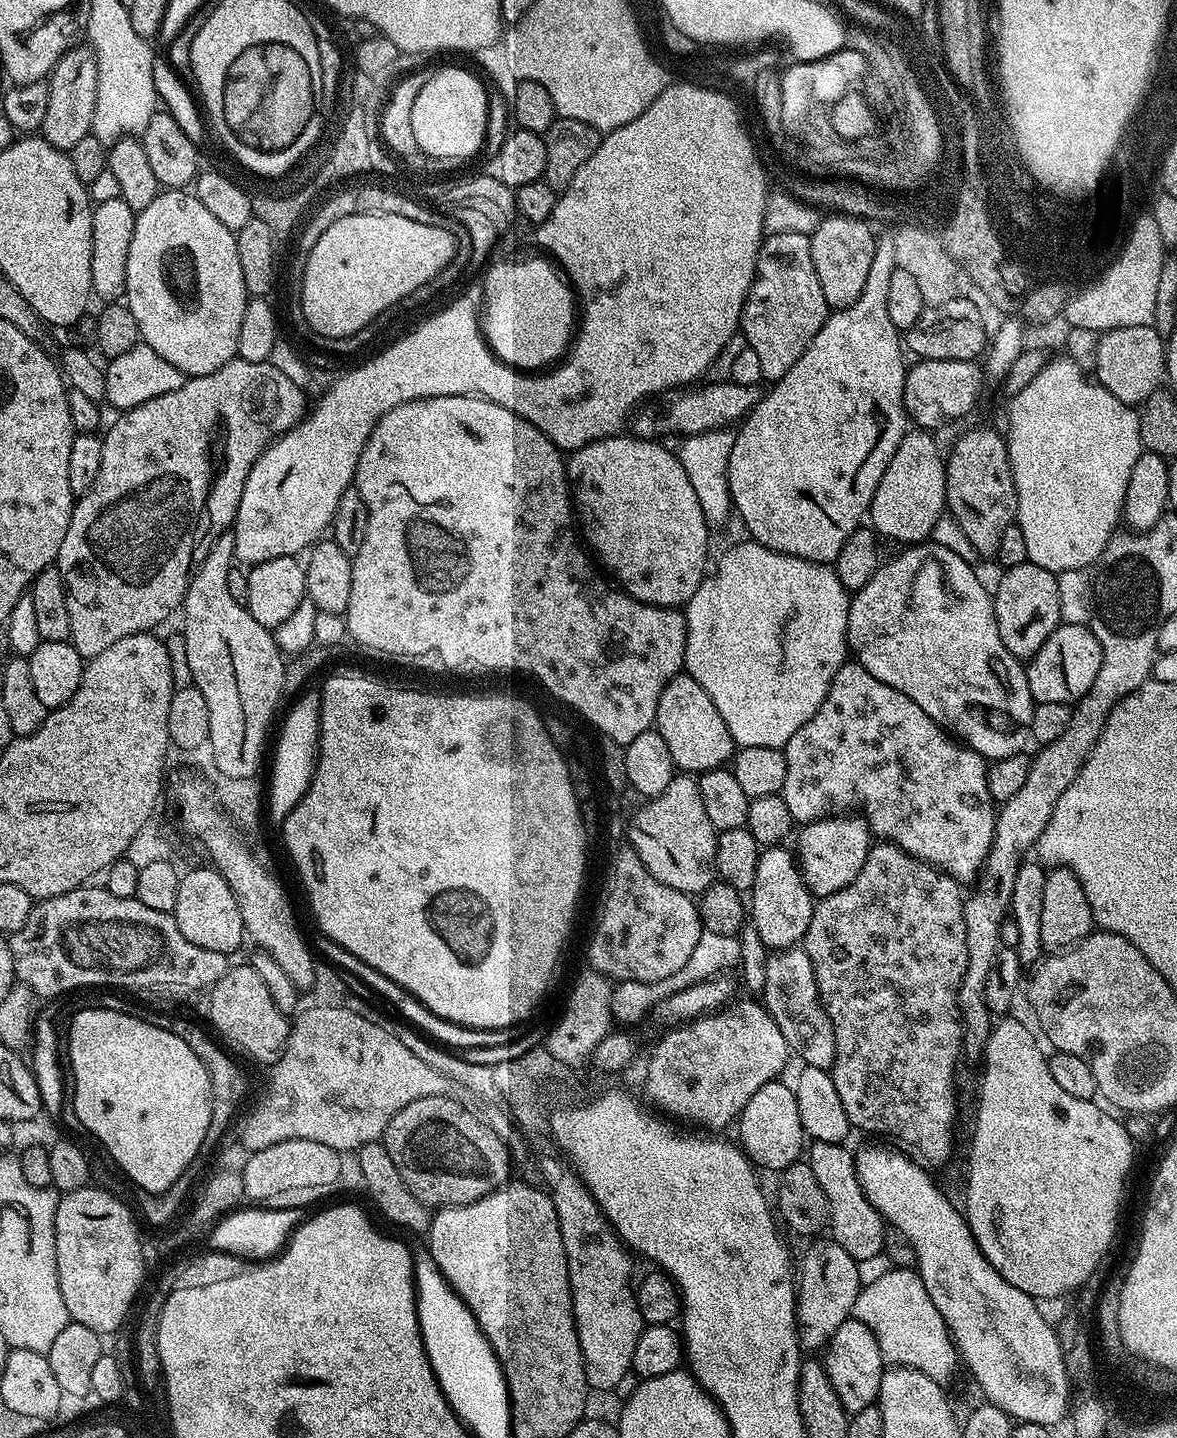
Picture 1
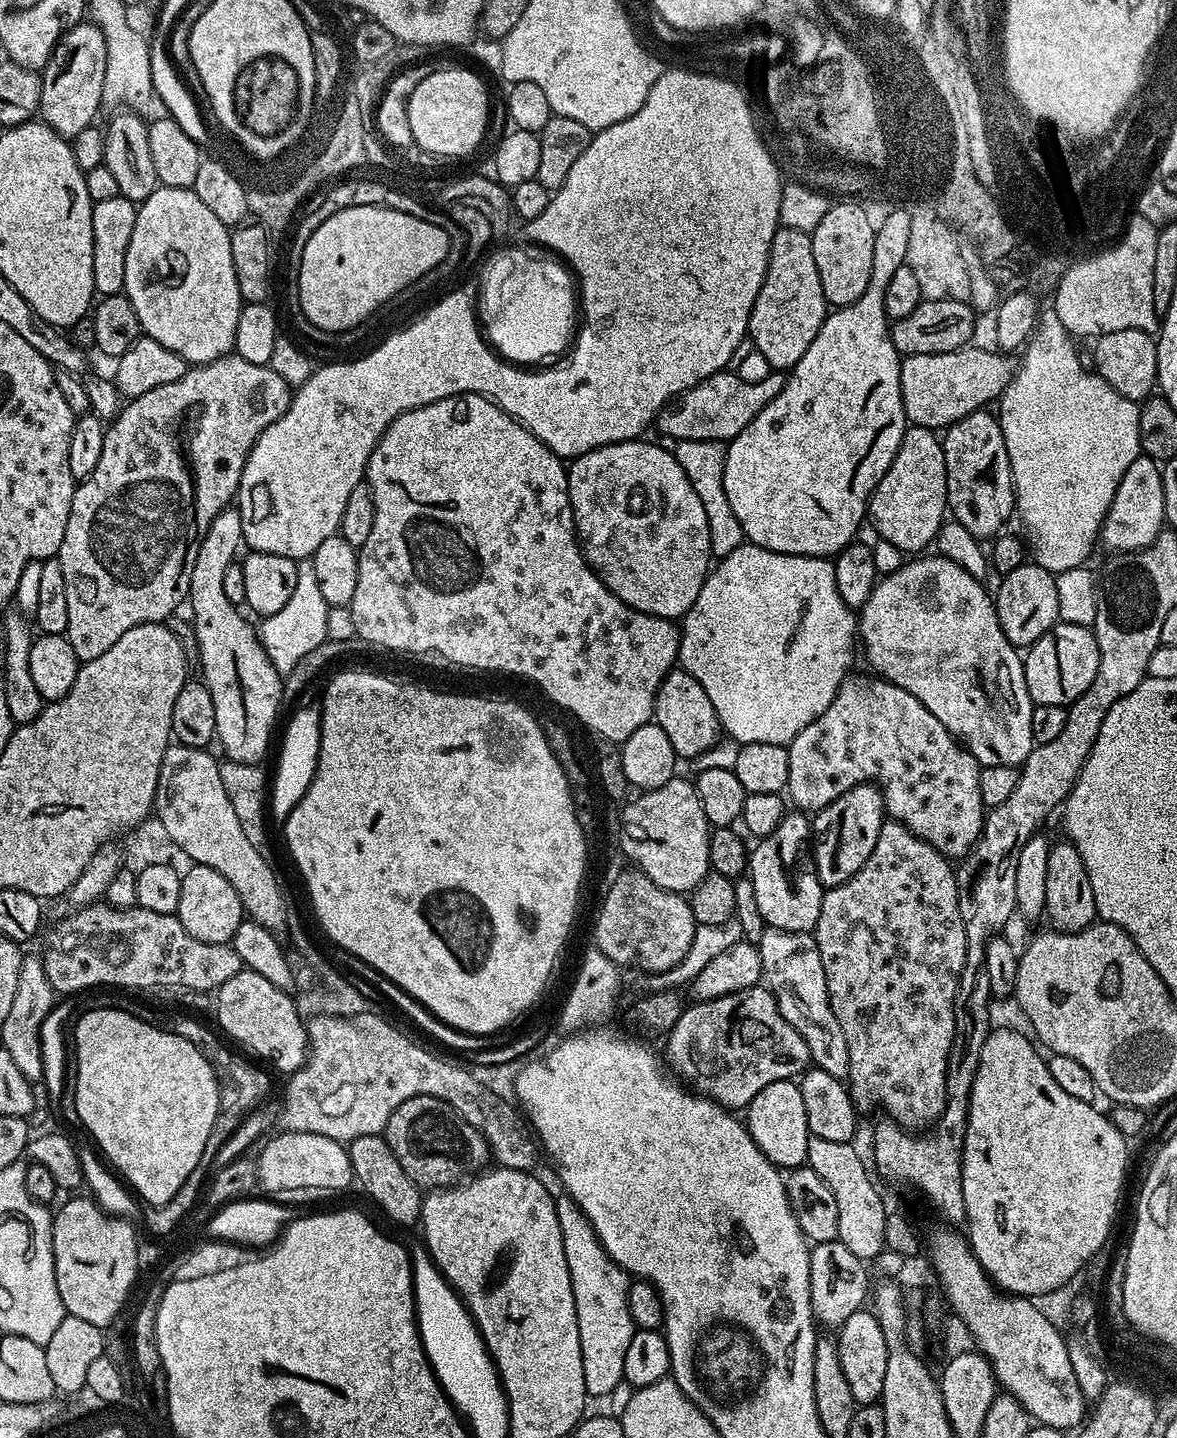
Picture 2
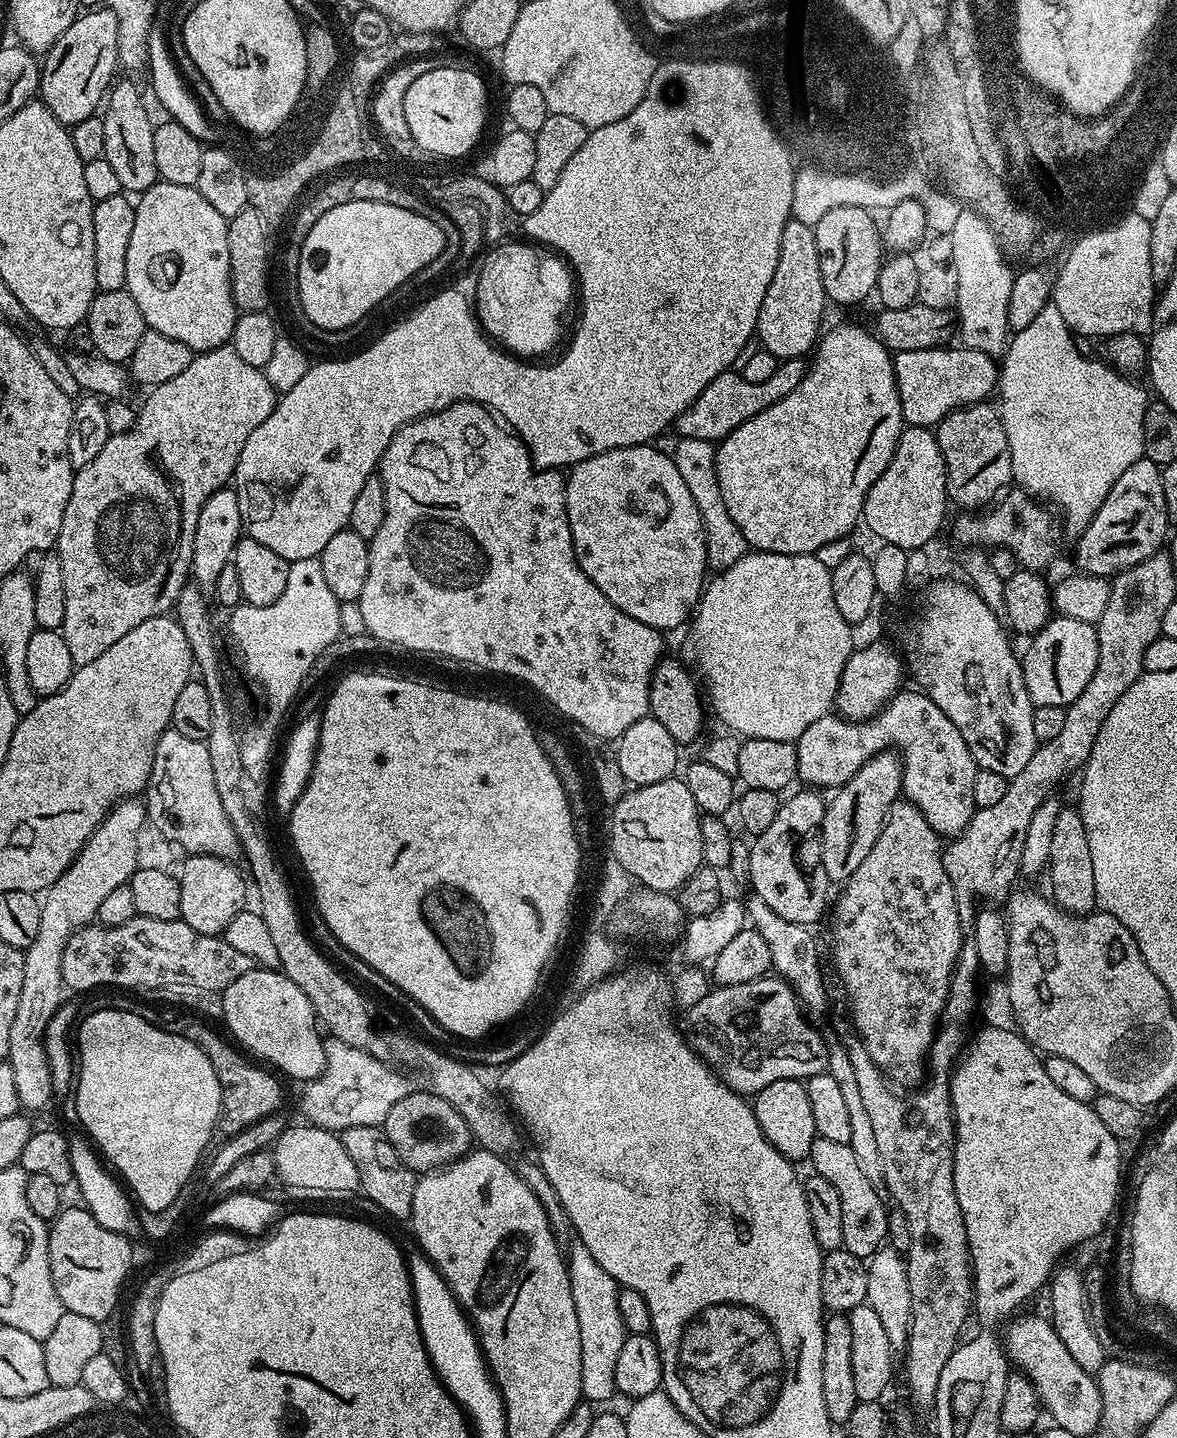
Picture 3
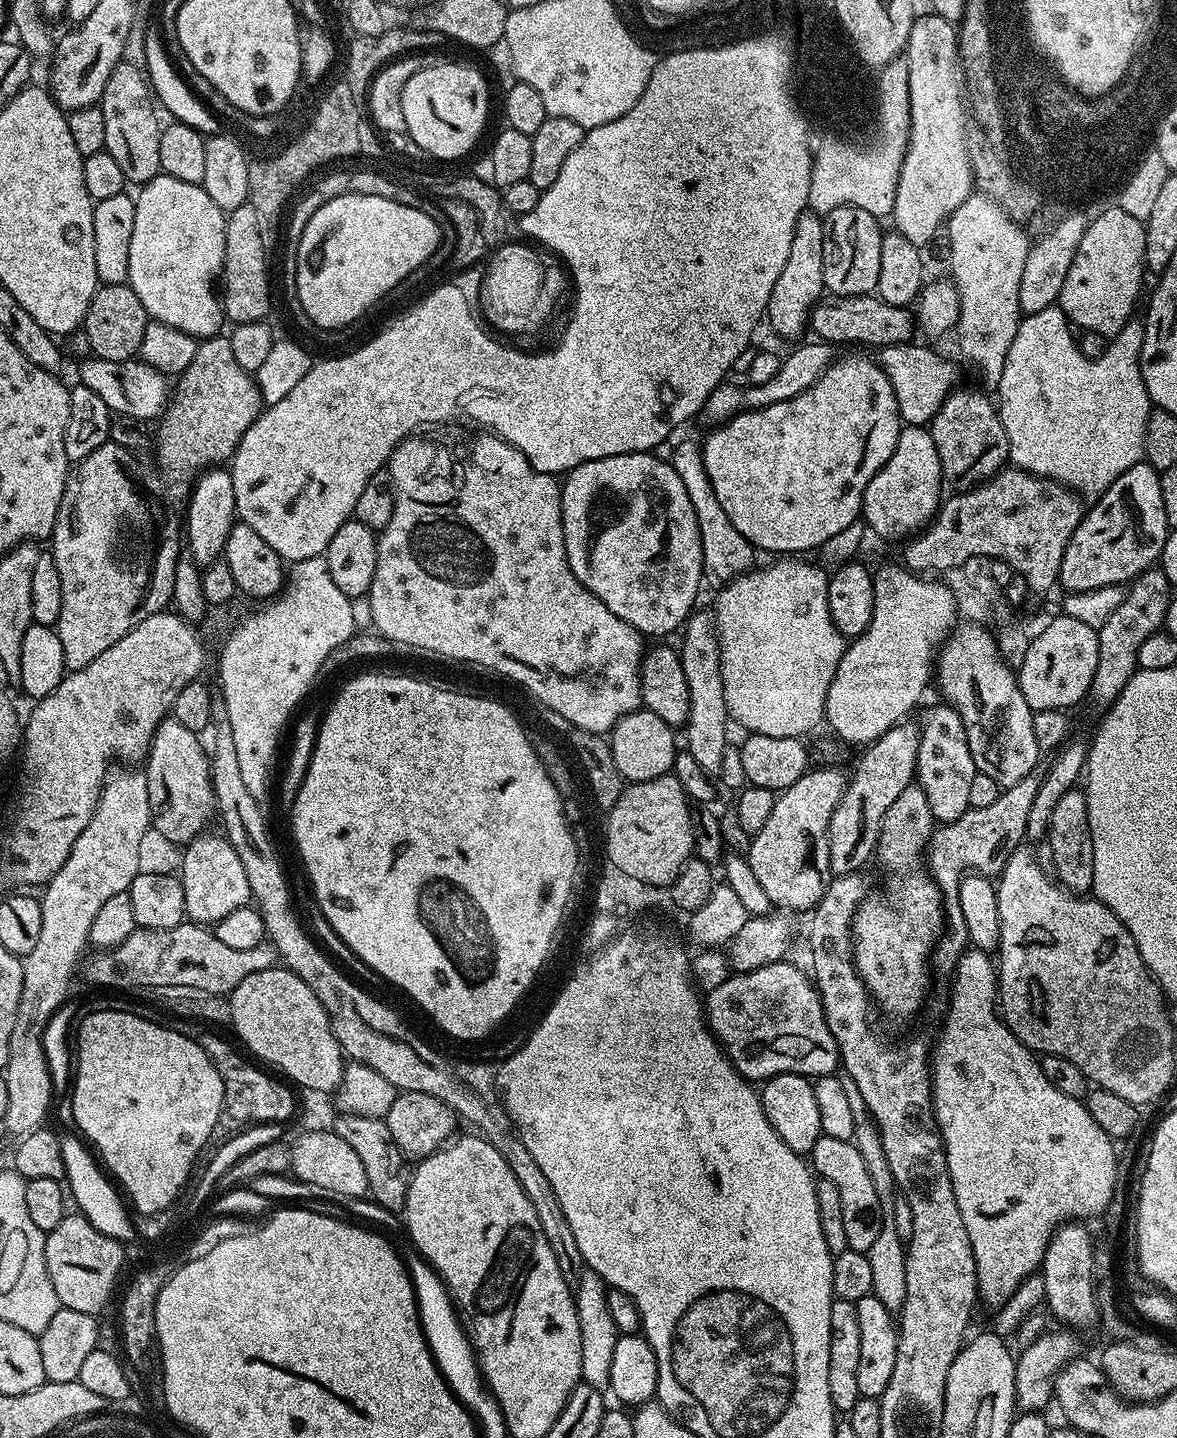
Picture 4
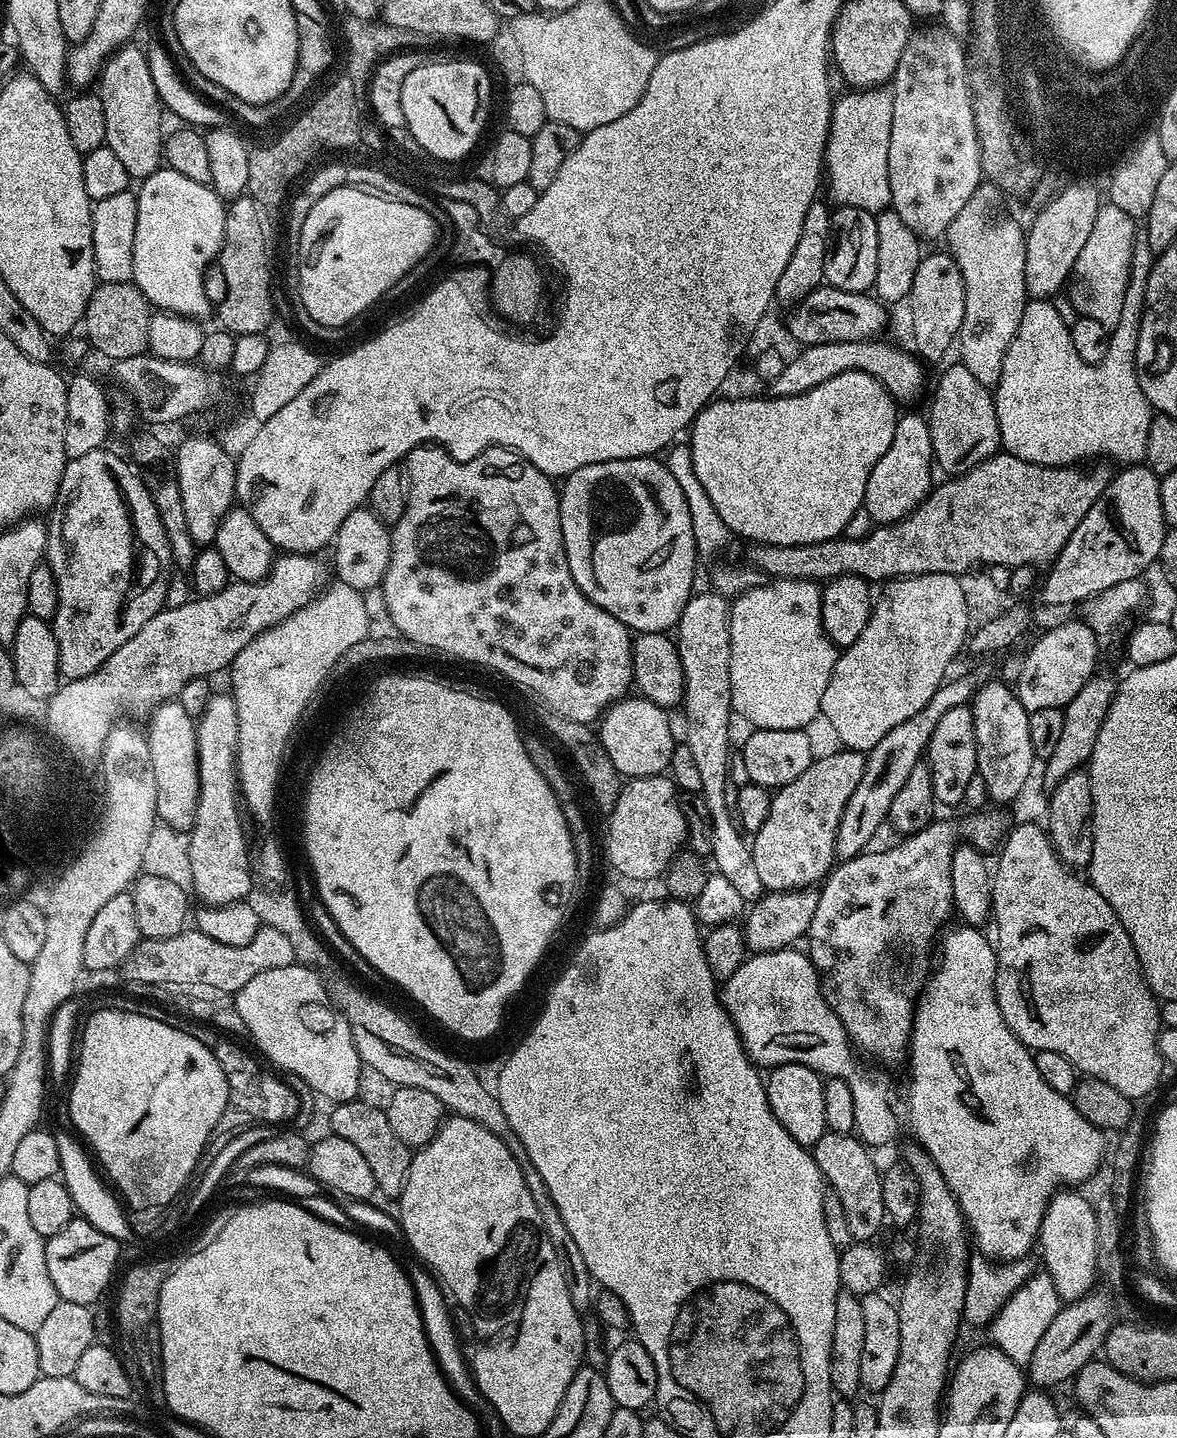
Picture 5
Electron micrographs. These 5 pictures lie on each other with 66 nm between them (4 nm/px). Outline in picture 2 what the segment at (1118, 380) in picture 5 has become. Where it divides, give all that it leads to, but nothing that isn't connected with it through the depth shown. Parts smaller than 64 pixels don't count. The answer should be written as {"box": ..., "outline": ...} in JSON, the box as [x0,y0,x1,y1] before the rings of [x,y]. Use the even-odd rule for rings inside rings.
{"box":[998,310,1142,574],"outline":[[[1053,310],[1041,311],[1038,317],[1035,332],[1032,333],[1031,340],[1027,341],[1023,349],[1023,358],[1019,361],[1019,368],[1013,374],[1013,380],[1009,382],[998,399],[998,419],[1002,426],[1002,434],[1006,438],[1006,454],[1010,454],[1010,466],[1012,467],[1012,489],[1016,492],[1015,511],[1018,513],[1018,520],[1024,523],[1024,528],[1028,531],[1026,535],[1027,543],[1030,545],[1030,556],[1035,564],[1042,566],[1046,571],[1058,574],[1062,570],[1078,568],[1089,563],[1088,555],[1092,552],[1092,547],[1097,547],[1100,538],[1100,527],[1104,524],[1106,514],[1110,510],[1110,502],[1114,502],[1114,494],[1118,490],[1118,482],[1122,482],[1122,474],[1126,474],[1126,469],[1130,467],[1130,462],[1138,458],[1142,453],[1140,450],[1140,404],[1130,398],[1123,397],[1114,390],[1095,371],[1084,369],[1084,364],[1080,361],[1080,356],[1076,353],[1073,337],[1069,335],[1066,327],[1058,320],[1058,314]]]}

